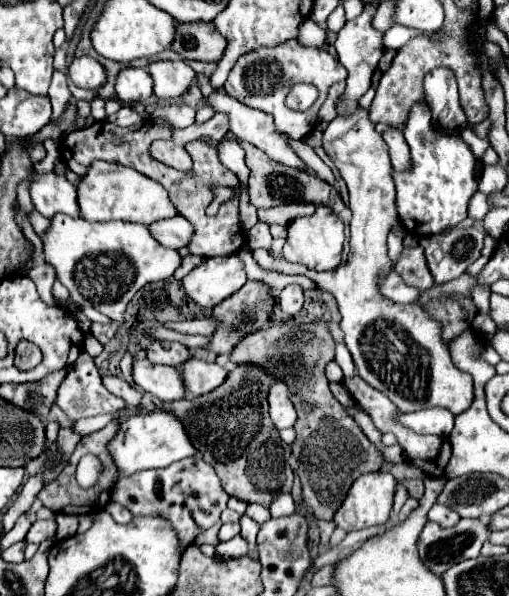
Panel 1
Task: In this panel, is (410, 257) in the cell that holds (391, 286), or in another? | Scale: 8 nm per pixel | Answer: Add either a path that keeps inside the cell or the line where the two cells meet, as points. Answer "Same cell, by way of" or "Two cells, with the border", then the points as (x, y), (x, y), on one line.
Two cells, with the border (393, 268), (394, 271), (397, 272), (397, 274), (402, 278), (402, 281), (406, 285), (416, 288), (420, 292), (421, 296)

